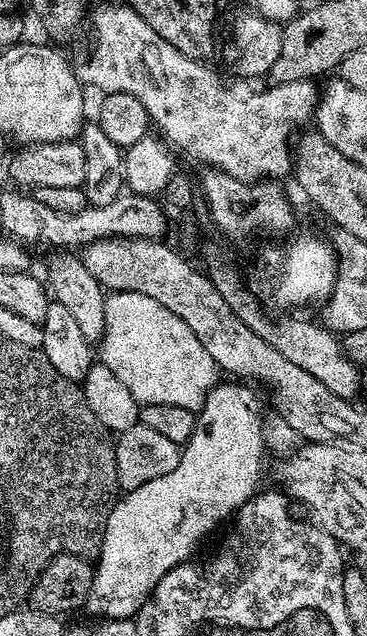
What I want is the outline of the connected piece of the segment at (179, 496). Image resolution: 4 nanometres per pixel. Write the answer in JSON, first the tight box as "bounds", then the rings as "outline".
{"bounds":[85,380,265,619],"outline":[[[239,380],[223,381],[209,391],[205,404],[198,410],[195,431],[182,447],[177,468],[173,468],[173,472],[165,472],[165,476],[157,476],[157,480],[149,480],[149,484],[141,484],[141,488],[126,491],[112,506],[103,529],[97,565],[91,575],[85,607],[86,613],[91,613],[88,615],[100,619],[134,619],[161,576],[188,561],[194,555],[191,553],[202,544],[203,537],[213,533],[219,525],[222,527],[260,489],[265,447],[265,413],[263,402],[259,399],[260,391],[254,385]]]}

